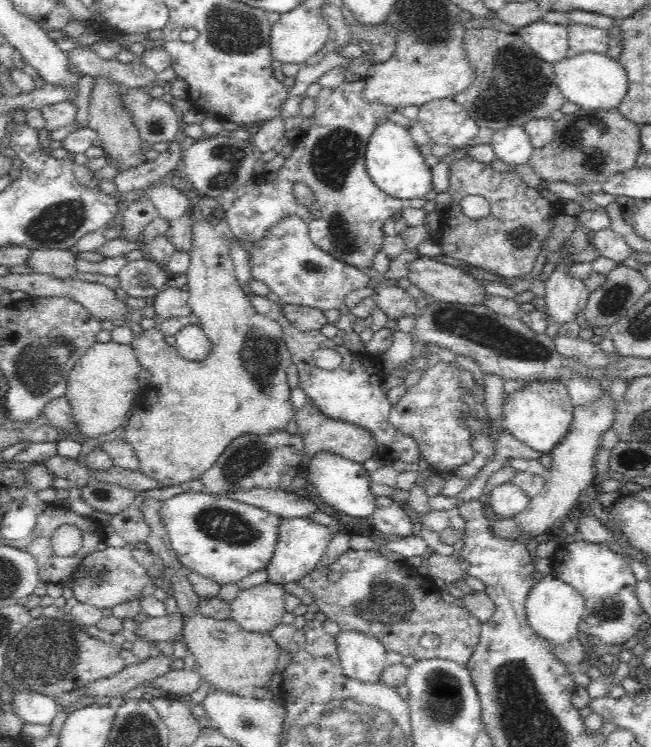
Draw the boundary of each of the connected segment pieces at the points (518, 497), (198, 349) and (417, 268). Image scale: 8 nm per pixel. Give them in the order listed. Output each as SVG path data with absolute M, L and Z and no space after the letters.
M511 481L490 492L489 506L494 514L503 518L515 517L528 505L531 498Z
M188 324L175 334L175 349L186 361L203 361L209 354L211 342L199 324Z
M418 256L407 263L406 270L403 284L414 284L439 303L482 305L487 294L472 274L439 259Z

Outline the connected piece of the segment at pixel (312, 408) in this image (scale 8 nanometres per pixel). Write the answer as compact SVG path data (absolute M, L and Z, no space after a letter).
M308 400L298 411L297 416L298 431L300 438L304 442L304 457L312 459L315 454L322 452L332 452L353 462L363 464L381 452L380 445L374 441L374 435L362 427L358 427L350 422L342 422L320 412L320 409Z

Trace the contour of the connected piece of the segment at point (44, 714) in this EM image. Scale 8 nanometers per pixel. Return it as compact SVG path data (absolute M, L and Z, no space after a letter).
M10 687L12 699L11 712L24 724L42 724L48 726L56 716L57 707L54 697L46 695L26 695Z

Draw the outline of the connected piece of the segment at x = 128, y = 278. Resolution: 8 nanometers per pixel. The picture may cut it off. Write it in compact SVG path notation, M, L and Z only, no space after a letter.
M148 258L130 261L118 273L121 288L131 298L154 298L167 286L166 272L162 266Z

